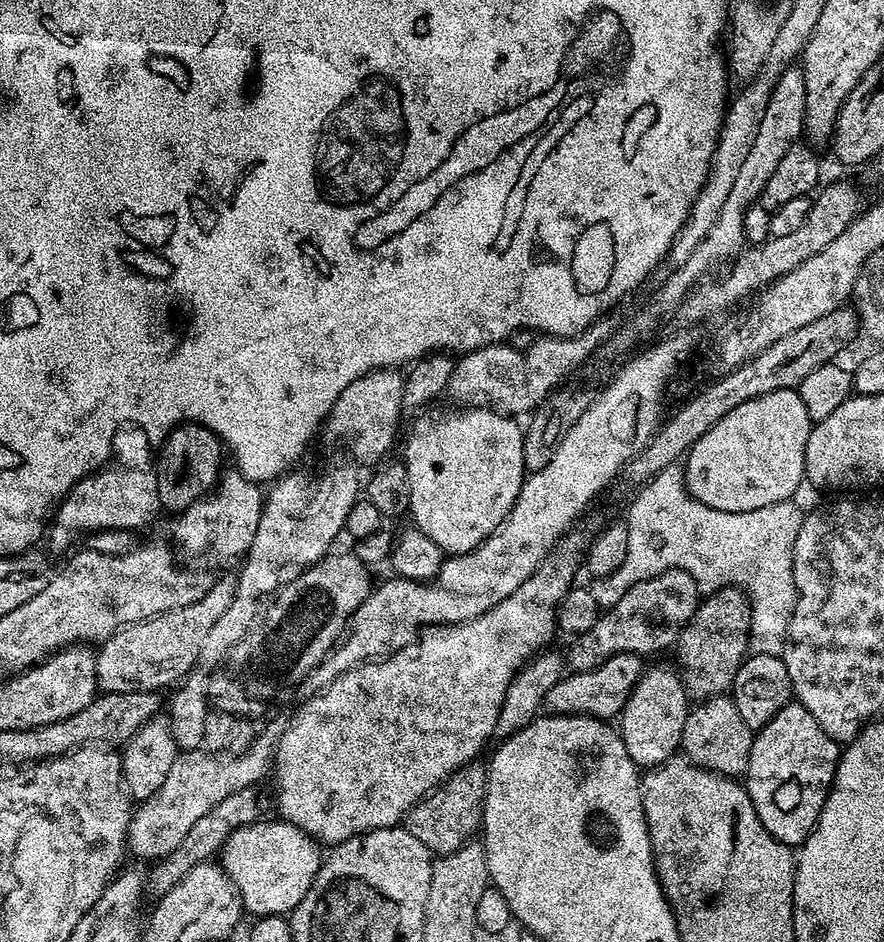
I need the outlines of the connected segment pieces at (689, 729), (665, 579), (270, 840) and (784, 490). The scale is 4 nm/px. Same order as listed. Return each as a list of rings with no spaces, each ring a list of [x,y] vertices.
[[[721,694],[710,696],[699,701],[700,705],[693,707],[686,718],[686,726],[680,735],[680,748],[683,755],[693,764],[699,764],[701,768],[708,768],[712,772],[721,772],[724,776],[740,778],[747,773],[750,762],[750,750],[754,729],[746,726],[742,714],[738,714],[738,706],[732,701],[731,695]]]
[[[666,570],[654,578],[638,582],[618,598],[615,606],[597,618],[591,630],[575,637],[576,645],[566,652],[567,667],[574,672],[585,672],[602,666],[602,662],[614,654],[633,652],[648,658],[651,652],[671,649],[701,599],[698,581],[686,570]]]
[[[257,822],[235,828],[233,832],[228,833],[218,852],[218,864],[224,869],[229,883],[235,888],[236,895],[239,896],[243,905],[243,911],[248,914],[253,912],[253,917],[256,918],[284,916],[291,913],[292,909],[302,902],[304,895],[311,890],[322,863],[322,852],[320,856],[319,850],[321,851],[321,849],[318,847],[317,841],[303,832],[301,828],[295,828],[294,825],[283,822],[264,823]]]
[[[783,388],[765,396],[744,400],[734,410],[724,415],[705,436],[687,453],[686,483],[688,489],[704,504],[727,512],[758,510],[762,506],[774,506],[783,500],[793,499],[796,491],[805,483],[804,467],[809,467],[808,443],[812,440],[814,412],[808,408],[799,391]]]

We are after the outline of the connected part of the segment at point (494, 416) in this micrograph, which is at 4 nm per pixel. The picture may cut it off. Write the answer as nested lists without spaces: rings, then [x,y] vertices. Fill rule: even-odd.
[[[472,406],[467,410],[456,410],[460,412],[436,412],[433,416],[420,414],[412,426],[412,433],[408,436],[408,445],[404,448],[402,463],[408,469],[408,481],[410,482],[410,506],[408,512],[412,516],[411,523],[420,529],[426,538],[430,538],[445,554],[459,554],[462,552],[473,552],[479,548],[480,543],[498,530],[501,522],[511,514],[511,508],[524,486],[526,471],[524,472],[524,432],[515,424],[511,415],[499,410],[493,410],[488,406]]]

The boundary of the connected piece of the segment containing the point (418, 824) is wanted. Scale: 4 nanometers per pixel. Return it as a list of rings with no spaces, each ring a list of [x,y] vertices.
[[[473,762],[459,768],[443,784],[433,788],[418,801],[406,817],[406,827],[418,842],[422,842],[437,857],[450,854],[469,843],[481,831],[484,818],[484,799],[488,785],[488,770],[483,763]]]

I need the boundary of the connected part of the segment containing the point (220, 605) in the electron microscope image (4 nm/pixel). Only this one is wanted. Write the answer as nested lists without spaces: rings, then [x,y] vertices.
[[[217,579],[208,593],[198,598],[198,602],[121,628],[103,641],[99,645],[100,652],[98,648],[95,653],[95,687],[104,694],[160,692],[168,687],[171,689],[197,667],[206,634],[210,634],[214,622],[218,622],[218,618],[226,614],[235,596],[236,586],[231,579]]]

